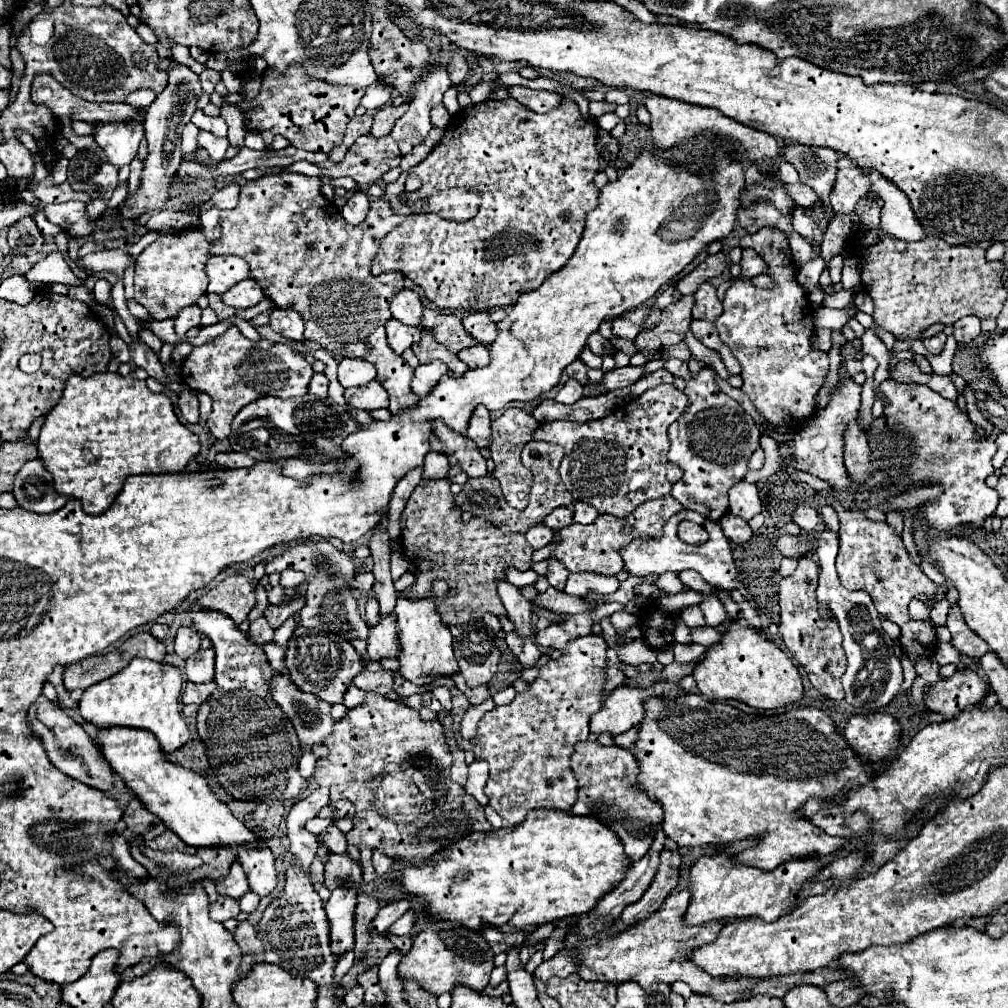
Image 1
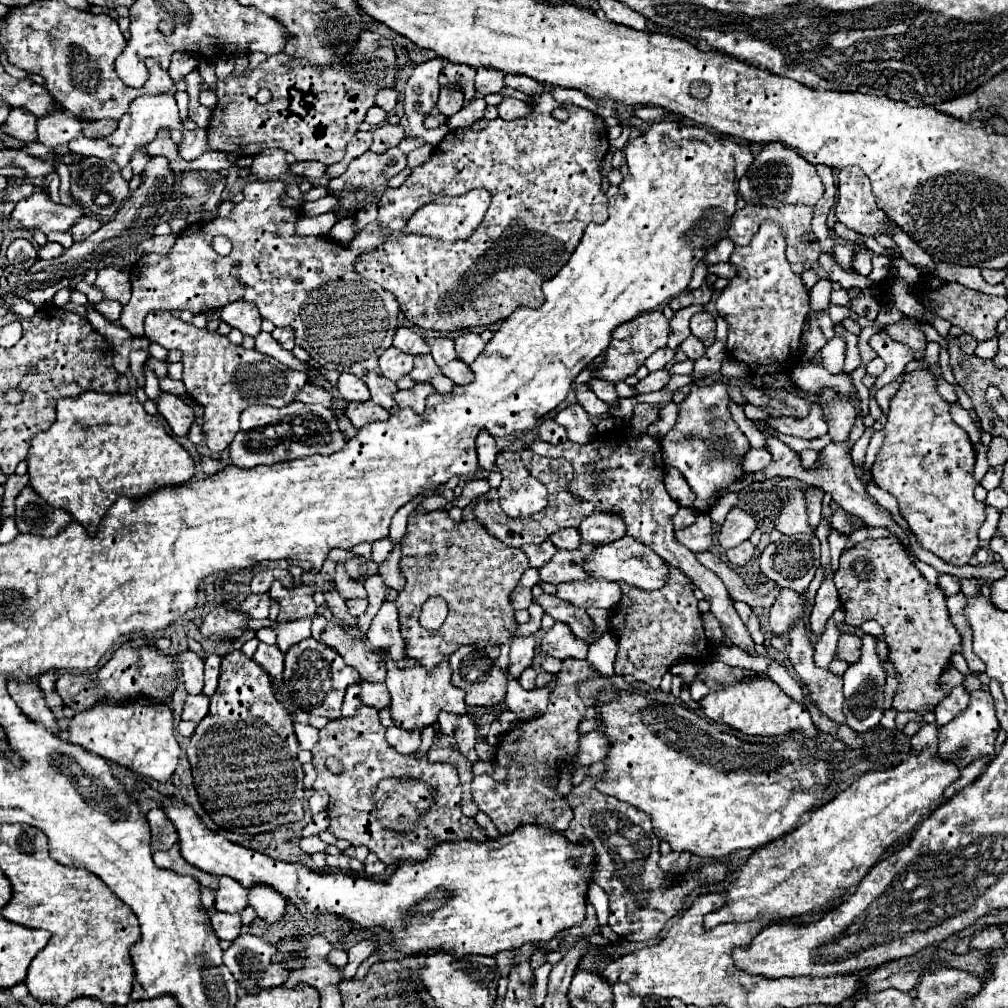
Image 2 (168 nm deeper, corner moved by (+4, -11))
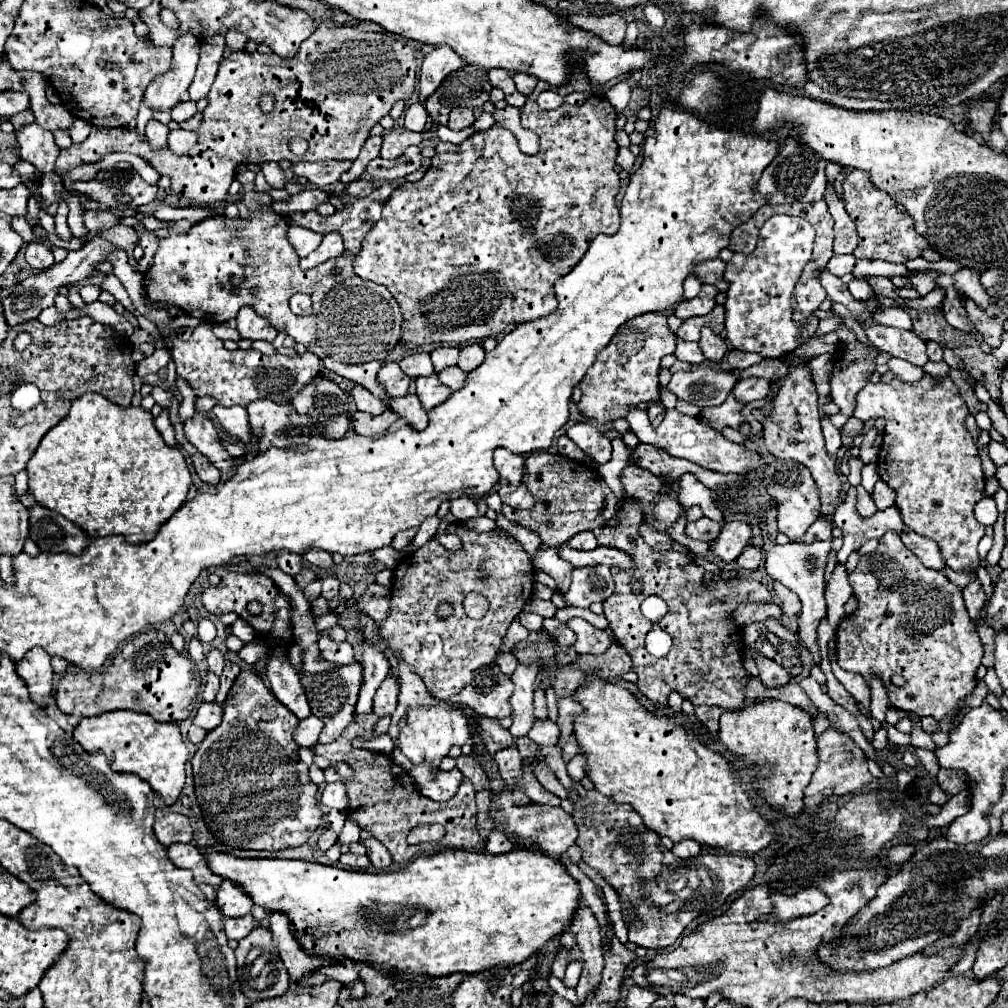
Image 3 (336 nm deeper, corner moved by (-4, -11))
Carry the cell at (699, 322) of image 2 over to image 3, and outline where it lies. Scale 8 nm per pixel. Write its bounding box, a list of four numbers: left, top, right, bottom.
[698,328,726,362]

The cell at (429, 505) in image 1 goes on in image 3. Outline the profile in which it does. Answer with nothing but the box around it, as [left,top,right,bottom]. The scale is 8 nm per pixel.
[378,526,534,700]

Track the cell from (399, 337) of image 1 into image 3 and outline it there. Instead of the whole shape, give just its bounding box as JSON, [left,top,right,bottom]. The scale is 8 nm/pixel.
[378,362,410,398]

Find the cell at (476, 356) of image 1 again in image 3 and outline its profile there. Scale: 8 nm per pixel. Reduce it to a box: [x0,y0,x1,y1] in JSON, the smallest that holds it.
[438,366,466,390]

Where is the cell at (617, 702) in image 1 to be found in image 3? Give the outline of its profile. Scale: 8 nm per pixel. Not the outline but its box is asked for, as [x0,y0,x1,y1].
[568,754,586,782]

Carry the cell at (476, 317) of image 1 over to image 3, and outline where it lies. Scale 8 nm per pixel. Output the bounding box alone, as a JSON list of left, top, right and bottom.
[458,344,486,372]

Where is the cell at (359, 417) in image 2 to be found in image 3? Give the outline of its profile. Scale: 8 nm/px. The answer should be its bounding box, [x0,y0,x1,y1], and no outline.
[352,408,398,436]

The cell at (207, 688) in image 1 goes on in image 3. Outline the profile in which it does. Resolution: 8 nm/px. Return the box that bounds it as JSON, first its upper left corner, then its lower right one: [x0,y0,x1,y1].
[194,702,222,732]

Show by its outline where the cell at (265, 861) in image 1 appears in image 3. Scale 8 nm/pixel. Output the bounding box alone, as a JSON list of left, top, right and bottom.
[270,912,324,984]

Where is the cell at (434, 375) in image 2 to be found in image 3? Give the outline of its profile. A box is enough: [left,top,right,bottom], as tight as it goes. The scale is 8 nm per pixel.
[416,374,452,412]

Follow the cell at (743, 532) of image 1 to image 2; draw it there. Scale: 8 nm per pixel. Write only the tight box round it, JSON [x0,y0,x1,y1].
[726,540,754,566]

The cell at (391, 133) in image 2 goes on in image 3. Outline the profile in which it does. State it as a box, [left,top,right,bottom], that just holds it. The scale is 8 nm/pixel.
[382,128,422,158]

